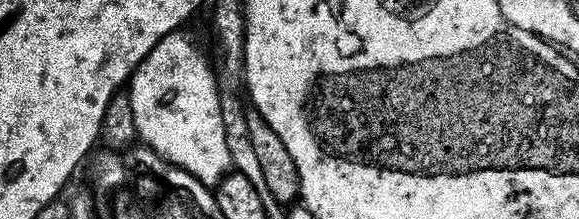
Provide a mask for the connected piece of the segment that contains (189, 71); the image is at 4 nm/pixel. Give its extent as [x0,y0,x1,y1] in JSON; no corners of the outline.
[127,30,232,186]

